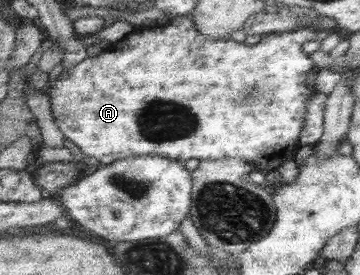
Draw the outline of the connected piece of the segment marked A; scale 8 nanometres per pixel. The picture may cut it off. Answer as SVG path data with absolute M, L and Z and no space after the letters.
M176 17L163 25L150 24L136 29L128 34L124 40L116 42L108 47L100 56L88 57L76 67L66 70L54 83L49 83L47 93L51 97L53 113L56 116L58 126L66 139L80 149L86 157L94 157L104 165L130 158L132 156L158 155L164 158L172 158L185 163L186 160L228 160L230 158L242 158L249 164L258 168L272 167L277 170L282 164L289 162L292 154L300 148L300 138L308 116L308 101L316 91L317 72L320 67L310 58L310 54L304 50L304 44L317 39L317 31L314 28L298 28L292 32L274 32L274 34L262 35L258 44L248 45L232 40L210 40L208 36L200 34L195 27L193 19Z

